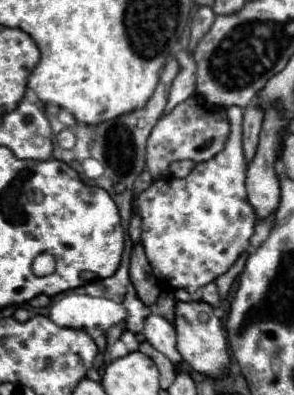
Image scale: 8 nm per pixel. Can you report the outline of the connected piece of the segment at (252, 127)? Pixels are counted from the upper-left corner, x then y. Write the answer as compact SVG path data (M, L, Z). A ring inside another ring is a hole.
M257 105L247 107L243 115L243 151L245 151L247 163L251 163L251 159L255 157L255 151L259 145L261 123L263 123L263 111Z

